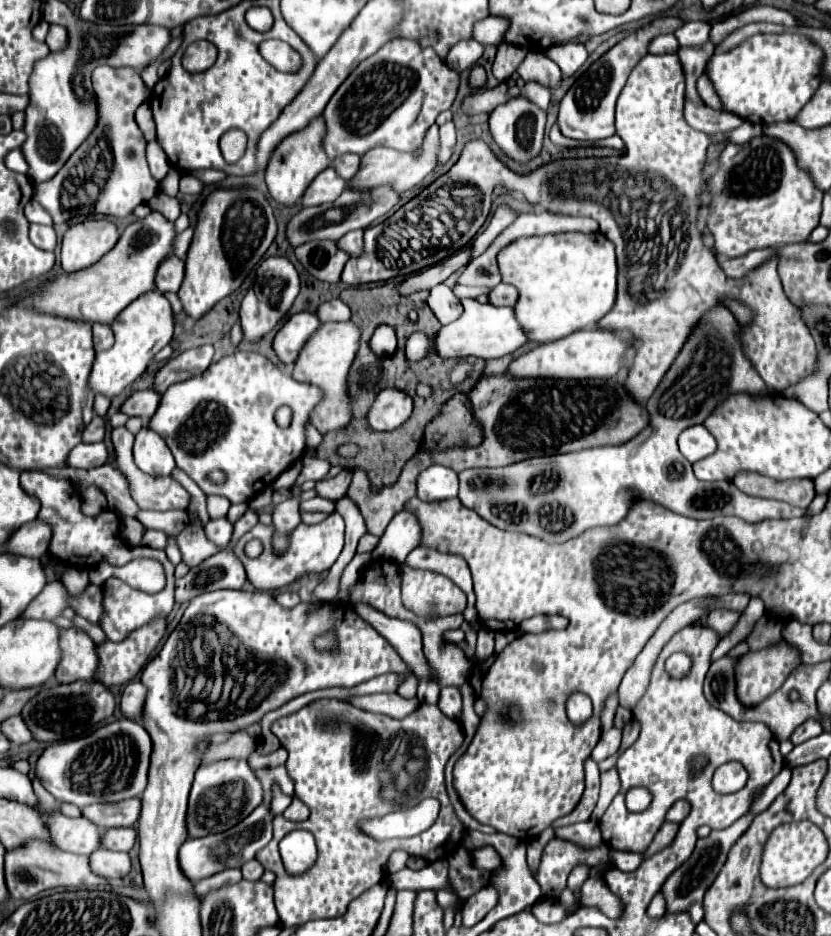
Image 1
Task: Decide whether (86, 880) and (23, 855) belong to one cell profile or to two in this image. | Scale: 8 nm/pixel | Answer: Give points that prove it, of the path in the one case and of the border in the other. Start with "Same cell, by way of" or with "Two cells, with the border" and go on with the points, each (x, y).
Same cell, by way of (56, 868)

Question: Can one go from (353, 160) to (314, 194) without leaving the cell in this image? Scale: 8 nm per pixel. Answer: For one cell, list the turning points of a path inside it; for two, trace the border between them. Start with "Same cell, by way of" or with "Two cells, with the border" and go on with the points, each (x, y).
Two cells, with the border (332, 166), (335, 170), (335, 173), (339, 174), (339, 177), (342, 177), (344, 180), (347, 180)

